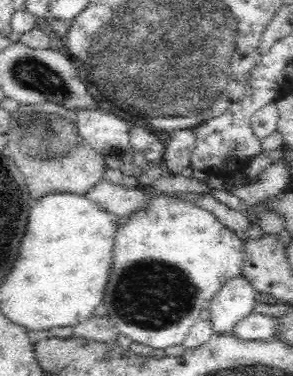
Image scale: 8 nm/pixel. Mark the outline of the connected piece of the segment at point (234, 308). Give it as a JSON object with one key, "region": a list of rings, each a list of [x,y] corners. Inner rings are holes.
{"region":[[[244,278],[231,281],[209,304],[208,322],[213,334],[231,334],[255,309],[257,292]]]}

